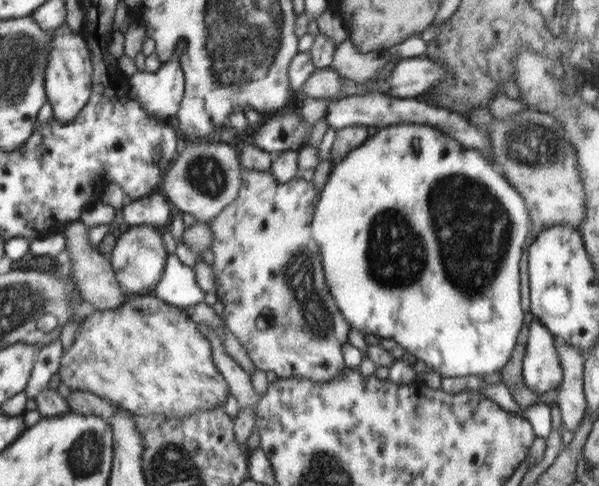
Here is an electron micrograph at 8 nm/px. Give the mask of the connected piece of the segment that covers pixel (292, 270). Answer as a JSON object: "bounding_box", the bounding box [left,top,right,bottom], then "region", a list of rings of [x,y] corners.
{"bounding_box":[206,167,348,383],"region":[[[240,167],[240,186],[236,198],[212,220],[206,222],[212,231],[212,270],[216,282],[216,296],[224,304],[223,317],[226,327],[242,345],[248,358],[255,368],[266,372],[274,372],[278,378],[310,379],[318,383],[326,383],[340,374],[344,368],[340,346],[346,342],[348,324],[346,319],[338,314],[338,309],[330,298],[326,304],[332,306],[332,314],[326,312],[330,320],[324,336],[316,336],[312,330],[304,330],[304,316],[300,312],[300,304],[292,294],[292,288],[304,280],[310,272],[310,264],[314,266],[318,258],[318,245],[311,237],[311,218],[314,207],[319,199],[320,190],[315,189],[312,182],[296,176],[287,183],[278,181],[269,171],[246,170]]]}

